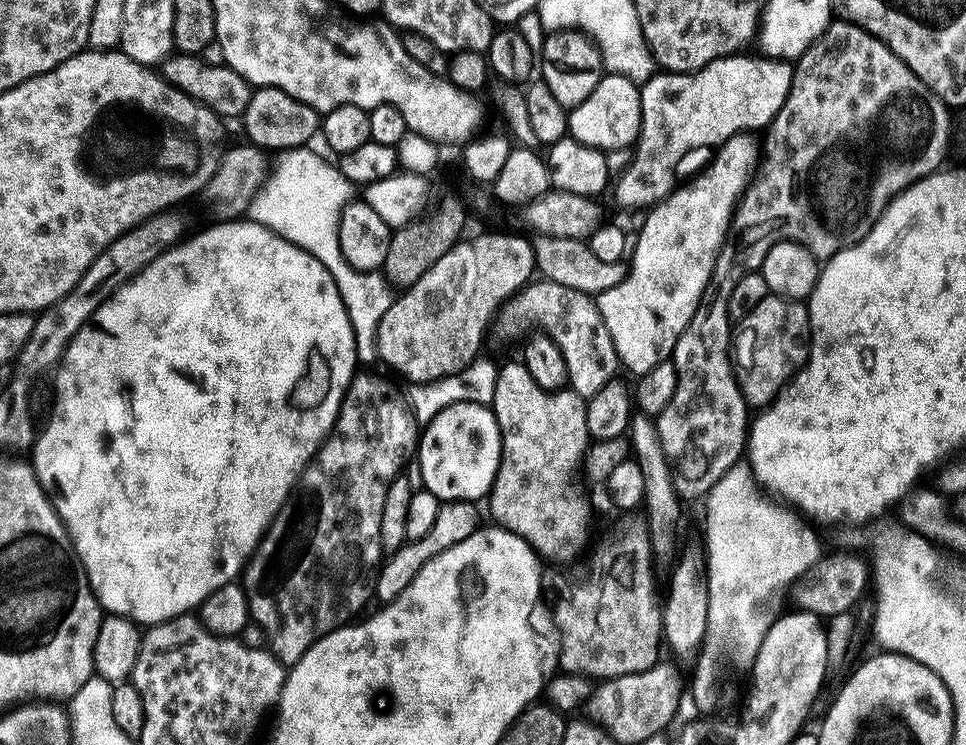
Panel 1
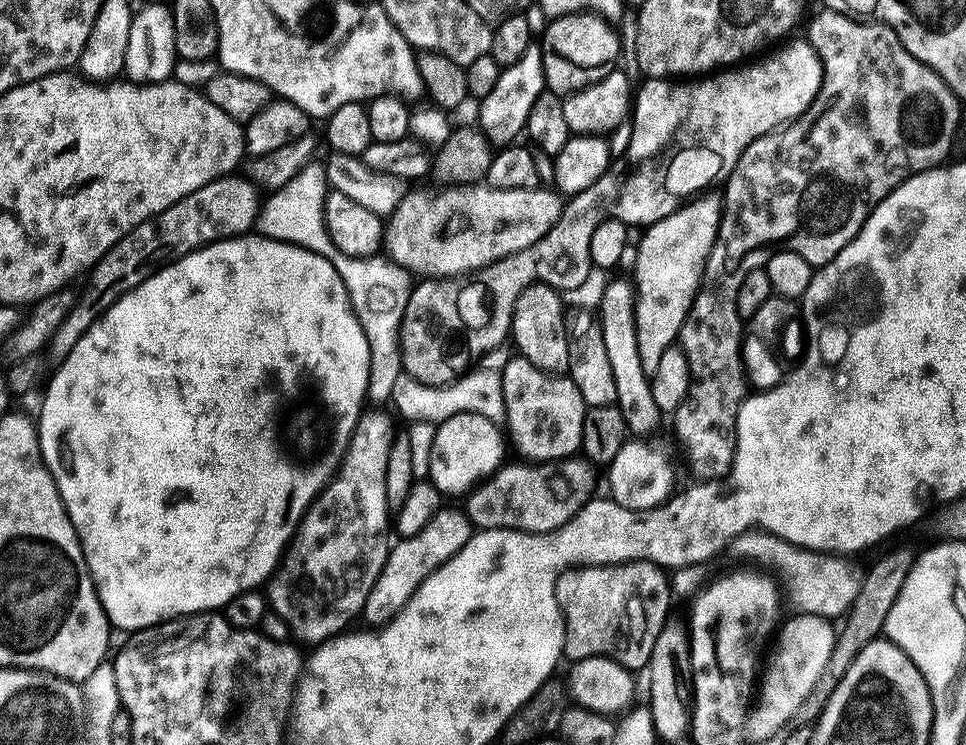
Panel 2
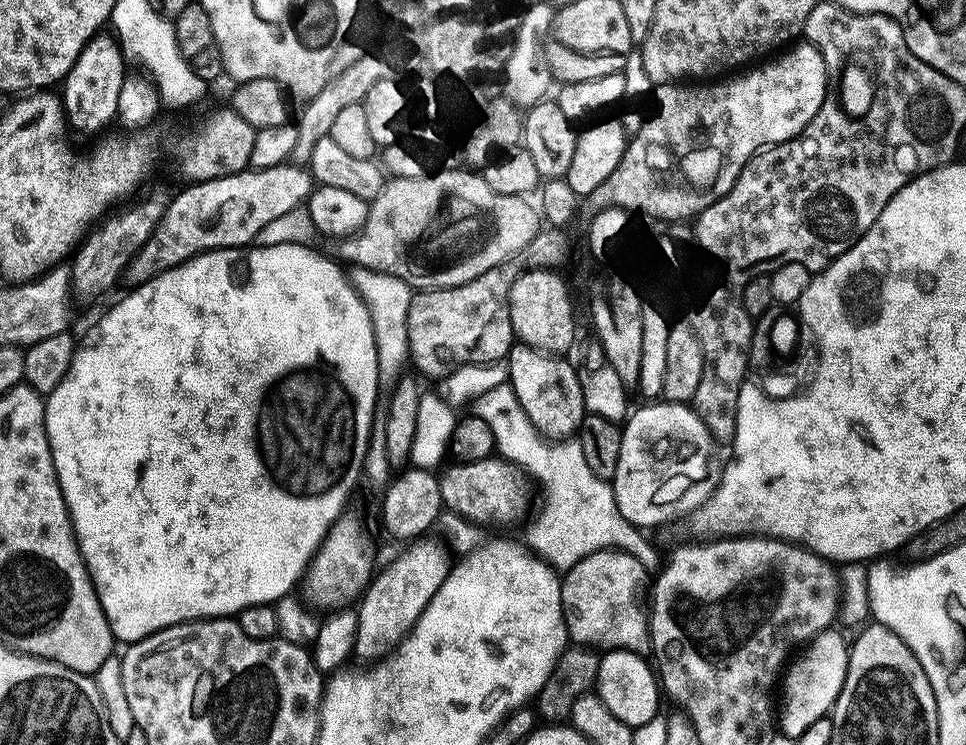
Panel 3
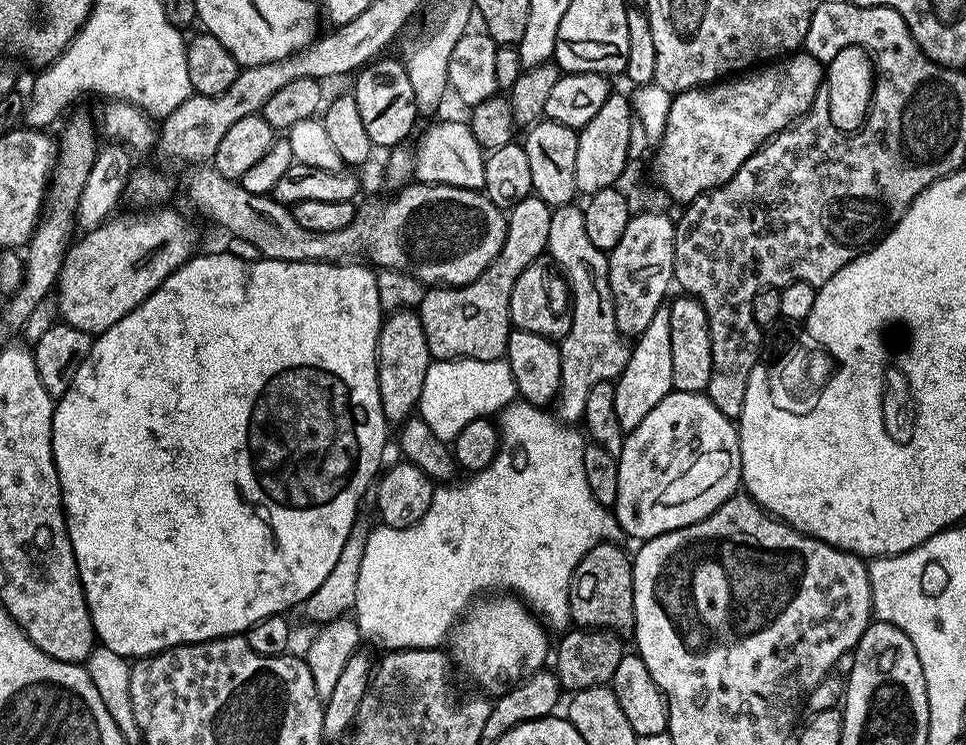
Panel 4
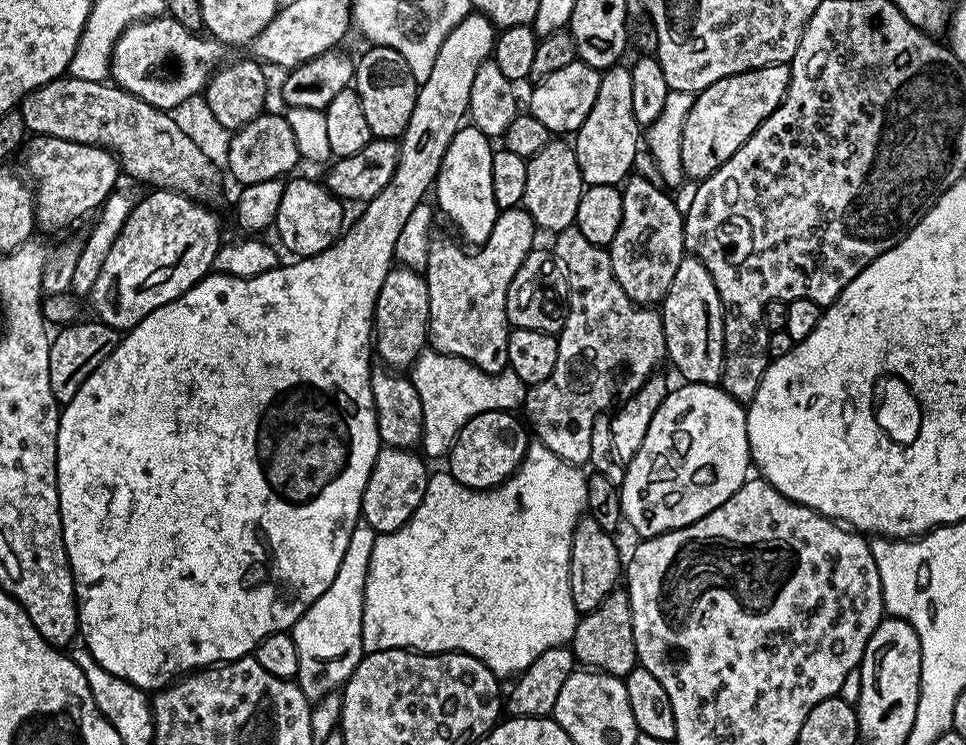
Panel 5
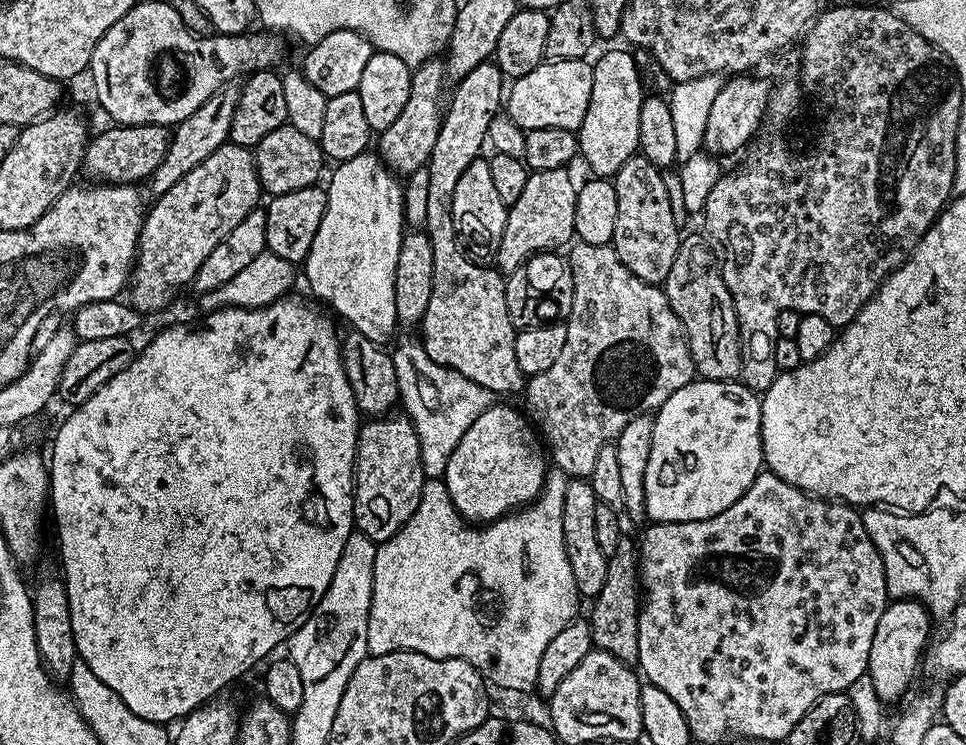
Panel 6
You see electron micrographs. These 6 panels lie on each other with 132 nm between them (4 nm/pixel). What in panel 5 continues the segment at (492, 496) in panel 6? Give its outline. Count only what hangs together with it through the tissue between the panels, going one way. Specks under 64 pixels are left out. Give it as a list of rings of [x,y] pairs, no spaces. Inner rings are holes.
[[[483,412],[470,418],[450,444],[452,453],[447,467],[454,479],[468,488],[497,488],[505,478],[515,474],[530,443],[525,425],[521,421],[520,425],[516,418],[510,412]]]

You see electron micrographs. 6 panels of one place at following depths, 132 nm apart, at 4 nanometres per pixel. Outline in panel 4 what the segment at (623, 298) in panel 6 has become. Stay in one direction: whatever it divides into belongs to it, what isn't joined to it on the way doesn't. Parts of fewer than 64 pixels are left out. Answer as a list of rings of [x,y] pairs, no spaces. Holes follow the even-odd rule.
[[[571,203],[552,208],[547,255],[564,273],[568,290],[572,293],[572,325],[564,339],[559,341],[562,378],[560,392],[554,401],[555,415],[563,423],[572,426],[583,421],[590,390],[594,390],[598,384],[615,382],[622,370],[626,370],[630,344],[618,330],[614,318],[614,302],[608,281],[608,257],[586,235],[583,207]]]

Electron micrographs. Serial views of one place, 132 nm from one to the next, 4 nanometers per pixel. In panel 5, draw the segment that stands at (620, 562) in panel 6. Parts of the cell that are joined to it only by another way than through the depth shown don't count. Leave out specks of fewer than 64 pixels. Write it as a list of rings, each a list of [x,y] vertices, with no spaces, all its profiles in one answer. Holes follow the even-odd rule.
[[[627,591],[612,592],[592,612],[585,612],[576,621],[570,641],[577,665],[594,672],[626,677],[638,667],[634,646],[634,622]]]

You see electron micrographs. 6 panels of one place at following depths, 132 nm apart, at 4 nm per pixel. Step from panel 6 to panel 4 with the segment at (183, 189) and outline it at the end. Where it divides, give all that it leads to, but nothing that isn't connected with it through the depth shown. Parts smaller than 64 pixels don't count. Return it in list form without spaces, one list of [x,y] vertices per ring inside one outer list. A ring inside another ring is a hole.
[[[156,206],[151,210],[140,210],[137,216],[113,215],[98,225],[97,228],[85,231],[80,241],[69,247],[64,254],[64,264],[60,267],[60,279],[54,295],[59,308],[59,319],[83,332],[99,334],[106,331],[114,322],[126,318],[174,270],[178,270],[187,260],[191,260],[196,248],[196,228],[180,212],[166,206]]]

